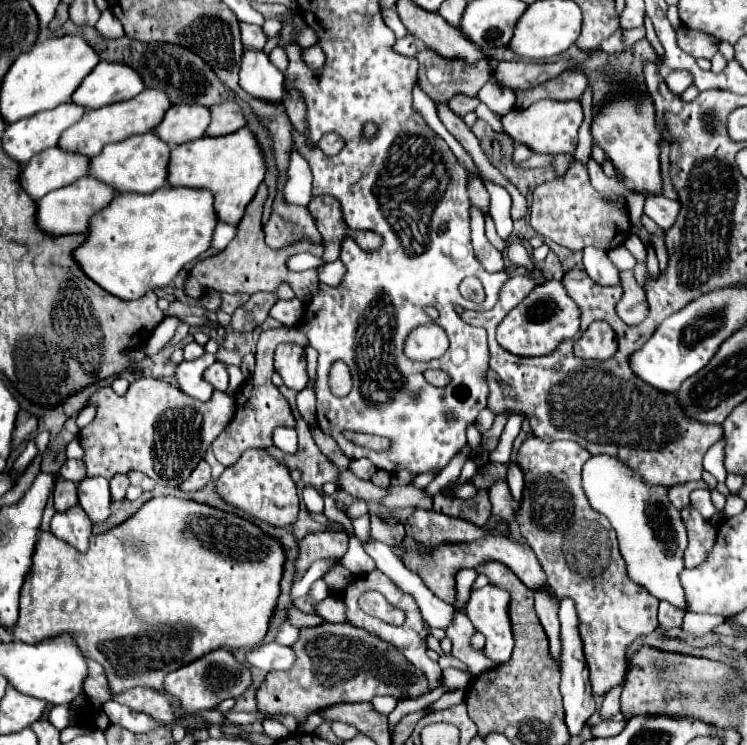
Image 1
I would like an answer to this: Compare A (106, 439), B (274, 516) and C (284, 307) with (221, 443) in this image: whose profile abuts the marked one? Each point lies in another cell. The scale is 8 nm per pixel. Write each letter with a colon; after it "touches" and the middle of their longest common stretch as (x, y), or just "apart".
A: touches (228, 422)
B: touches (243, 453)
C: touches (288, 325)

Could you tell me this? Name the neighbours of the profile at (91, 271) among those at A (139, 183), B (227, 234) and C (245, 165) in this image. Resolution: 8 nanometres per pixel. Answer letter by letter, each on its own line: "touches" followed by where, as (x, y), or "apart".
A: touches (141, 194)
B: touches (211, 234)
C: touches (199, 188)

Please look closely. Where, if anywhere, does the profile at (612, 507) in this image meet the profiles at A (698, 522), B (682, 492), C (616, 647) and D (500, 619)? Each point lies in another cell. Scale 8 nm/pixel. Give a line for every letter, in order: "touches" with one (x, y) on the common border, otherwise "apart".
A: touches (687, 538)
B: touches (670, 501)
C: touches (615, 534)
D: apart

